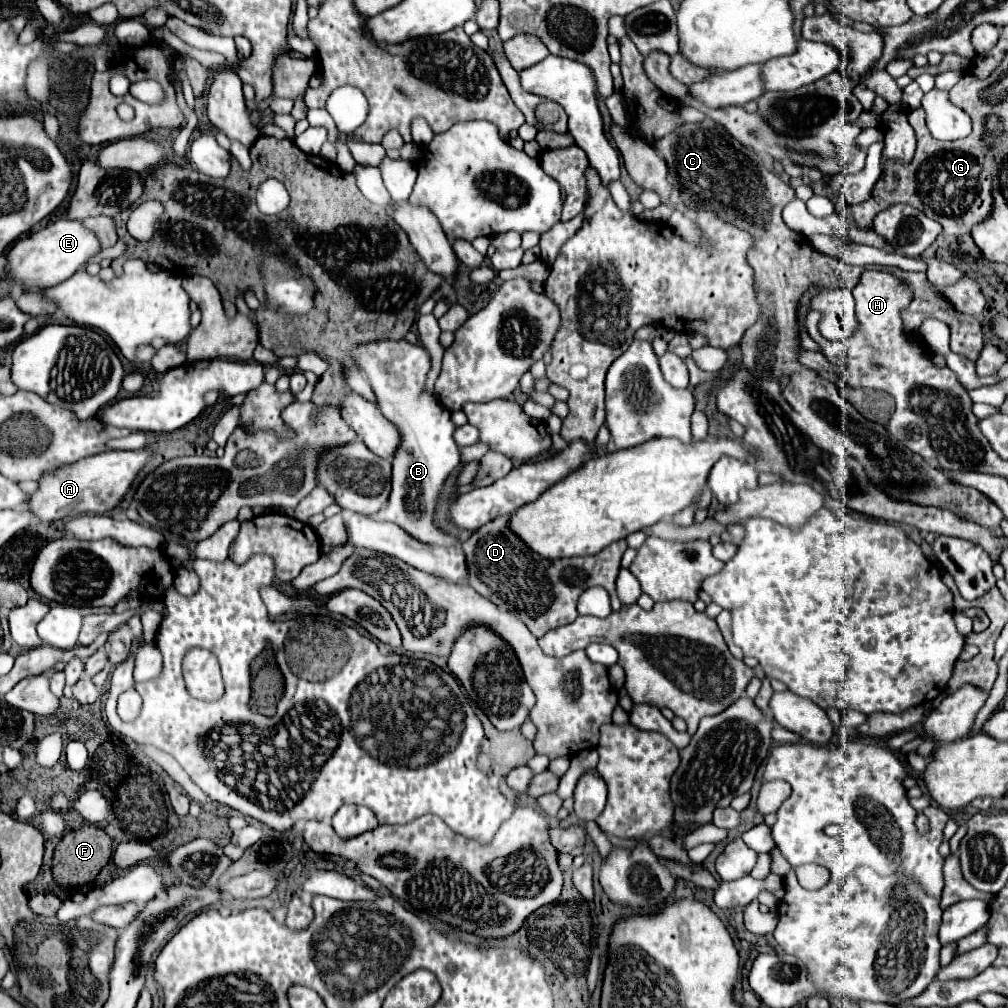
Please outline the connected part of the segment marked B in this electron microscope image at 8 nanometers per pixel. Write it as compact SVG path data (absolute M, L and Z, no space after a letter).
M380 339L380 341L368 341L368 343L354 345L352 349L348 349L348 357L368 377L370 387L376 395L376 405L382 411L382 415L392 425L396 425L396 429L400 431L400 449L396 449L396 453L392 457L392 493L390 493L388 505L380 513L376 513L376 517L396 523L398 527L402 527L406 533L410 533L420 543L440 545L440 547L458 547L460 539L442 531L434 521L440 491L442 491L448 475L460 465L460 447L454 441L456 425L450 421L450 411L446 411L444 405L440 405L436 401L436 397L426 391L426 377L432 367L428 351L422 345L408 343L406 339L400 339L400 341Z

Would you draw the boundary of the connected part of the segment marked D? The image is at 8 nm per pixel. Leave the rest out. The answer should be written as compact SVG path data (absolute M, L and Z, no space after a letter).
M504 515L474 531L472 537L462 543L462 549L468 563L468 585L496 607L516 613L516 617L520 617L536 637L572 623L578 617L576 601L588 587L602 585L610 593L612 609L620 611L622 607L616 593L616 577L620 571L620 559L626 551L624 539L608 545L604 549L604 559L602 553L596 553L550 561L528 549L528 545L512 533L510 515Z

